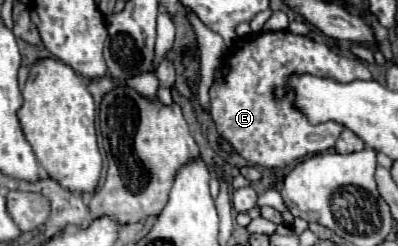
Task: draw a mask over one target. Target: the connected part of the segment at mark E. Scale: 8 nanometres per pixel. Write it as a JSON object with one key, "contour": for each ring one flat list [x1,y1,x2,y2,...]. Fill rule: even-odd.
{"contour":[[290,31,262,33,258,37,240,39,234,45,230,57,224,57,224,61,230,65,226,81,214,81,214,85,210,87,212,119,218,133,232,143,238,155,242,155,250,165,266,169,284,169,306,155,316,155,332,149,344,129,342,125,332,121,310,125,306,117,292,107,292,93,282,101,274,99,274,87,284,85,290,73,332,77,342,83,372,79,368,67,360,59,348,59,334,53,324,43,316,43,310,37,294,35]]}

